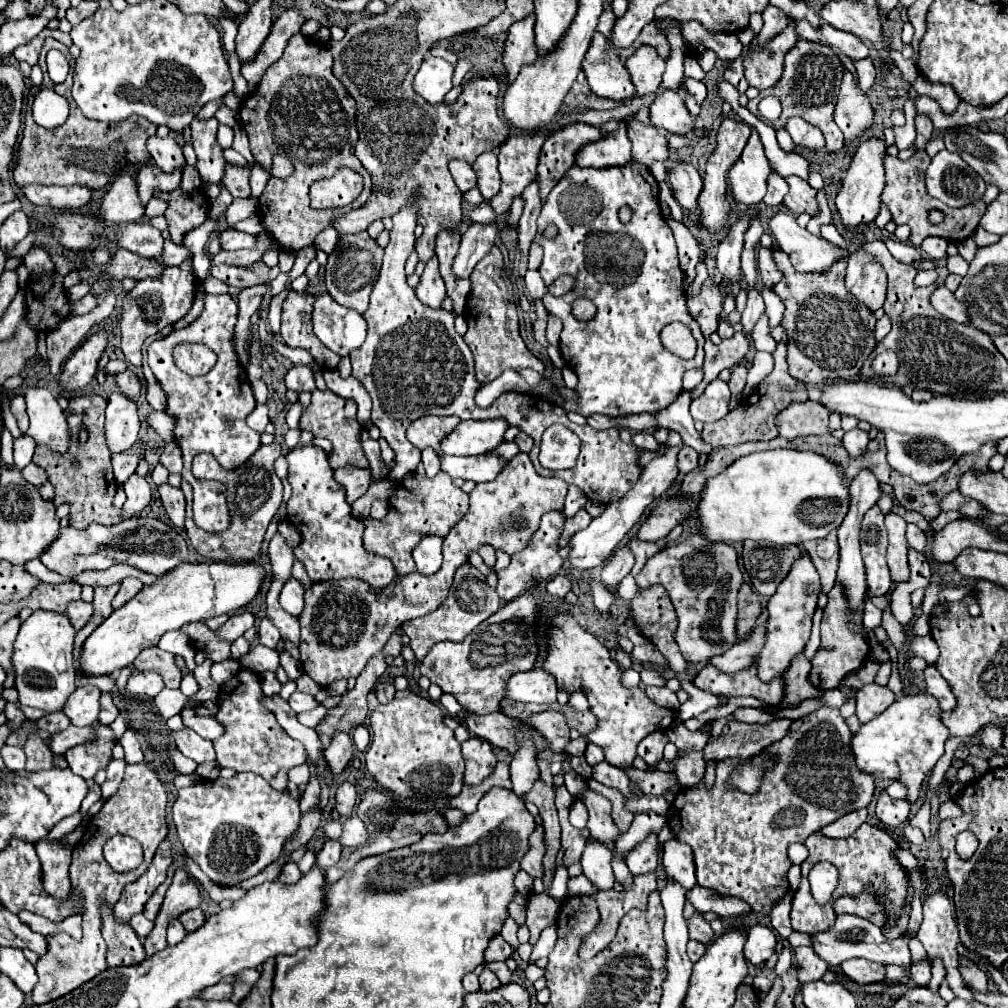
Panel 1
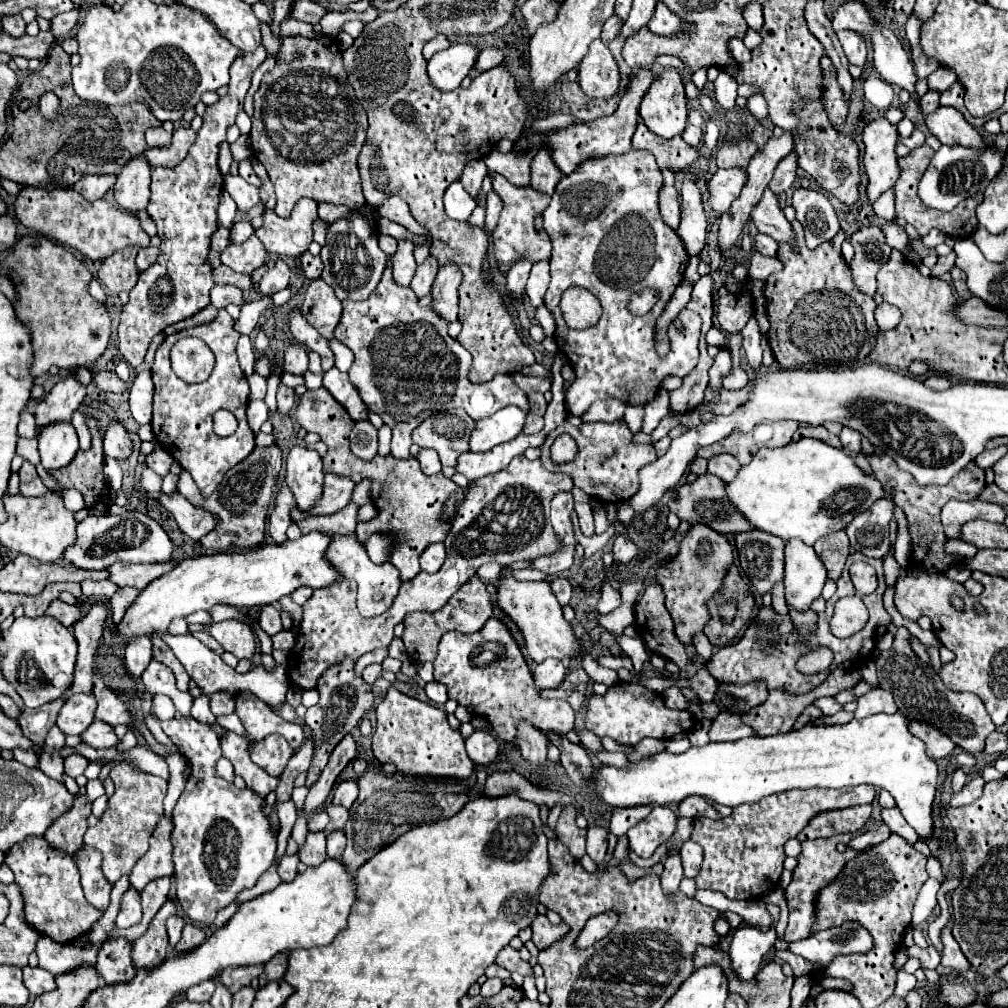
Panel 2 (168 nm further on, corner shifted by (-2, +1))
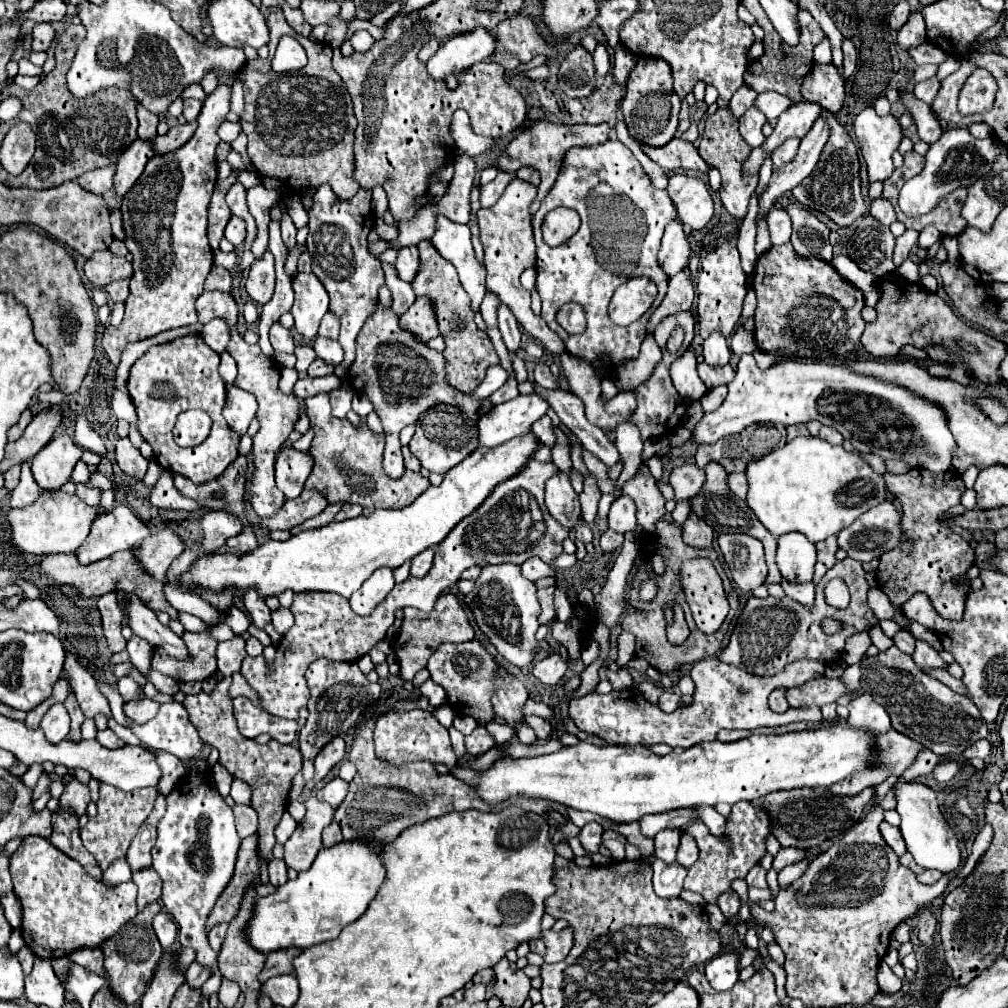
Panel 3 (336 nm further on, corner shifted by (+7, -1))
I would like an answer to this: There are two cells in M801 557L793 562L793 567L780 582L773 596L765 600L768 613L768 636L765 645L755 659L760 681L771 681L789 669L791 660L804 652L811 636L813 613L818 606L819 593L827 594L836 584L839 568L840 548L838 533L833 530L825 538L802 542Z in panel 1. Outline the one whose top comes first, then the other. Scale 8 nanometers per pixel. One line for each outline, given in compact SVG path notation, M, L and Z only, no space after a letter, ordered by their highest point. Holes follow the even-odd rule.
M833 530L825 538L802 542L801 548L809 554L815 569L819 573L822 593L829 593L836 584L839 568L838 533Z
M802 549L801 557L793 562L793 567L780 582L773 596L765 600L764 604L768 613L768 636L765 645L755 659L758 665L760 681L771 681L789 669L791 660L804 652L807 641L811 636L813 613L818 606L819 593L822 593L820 576L811 557Z

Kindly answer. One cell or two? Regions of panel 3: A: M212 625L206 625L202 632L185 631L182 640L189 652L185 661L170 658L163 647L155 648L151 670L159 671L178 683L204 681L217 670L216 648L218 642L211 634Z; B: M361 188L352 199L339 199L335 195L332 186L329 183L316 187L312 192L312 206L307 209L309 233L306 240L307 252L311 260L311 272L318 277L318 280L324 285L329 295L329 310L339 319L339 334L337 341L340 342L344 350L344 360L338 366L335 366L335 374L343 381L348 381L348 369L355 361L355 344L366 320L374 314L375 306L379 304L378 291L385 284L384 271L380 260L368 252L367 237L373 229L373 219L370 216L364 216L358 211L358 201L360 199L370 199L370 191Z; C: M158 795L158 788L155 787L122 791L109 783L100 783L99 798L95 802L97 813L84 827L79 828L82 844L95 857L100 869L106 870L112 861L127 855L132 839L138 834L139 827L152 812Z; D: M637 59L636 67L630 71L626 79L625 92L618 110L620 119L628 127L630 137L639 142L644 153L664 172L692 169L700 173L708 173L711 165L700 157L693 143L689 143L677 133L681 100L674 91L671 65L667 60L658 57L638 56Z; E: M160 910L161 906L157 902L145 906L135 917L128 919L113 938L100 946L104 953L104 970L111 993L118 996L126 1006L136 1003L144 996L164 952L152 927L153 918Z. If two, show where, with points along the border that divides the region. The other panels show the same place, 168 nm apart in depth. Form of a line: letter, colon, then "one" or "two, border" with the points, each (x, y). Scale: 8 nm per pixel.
A: one
B: one
C: one
D: two, border (677, 135), (657, 147), (649, 146), (644, 142), (639, 143)
E: one

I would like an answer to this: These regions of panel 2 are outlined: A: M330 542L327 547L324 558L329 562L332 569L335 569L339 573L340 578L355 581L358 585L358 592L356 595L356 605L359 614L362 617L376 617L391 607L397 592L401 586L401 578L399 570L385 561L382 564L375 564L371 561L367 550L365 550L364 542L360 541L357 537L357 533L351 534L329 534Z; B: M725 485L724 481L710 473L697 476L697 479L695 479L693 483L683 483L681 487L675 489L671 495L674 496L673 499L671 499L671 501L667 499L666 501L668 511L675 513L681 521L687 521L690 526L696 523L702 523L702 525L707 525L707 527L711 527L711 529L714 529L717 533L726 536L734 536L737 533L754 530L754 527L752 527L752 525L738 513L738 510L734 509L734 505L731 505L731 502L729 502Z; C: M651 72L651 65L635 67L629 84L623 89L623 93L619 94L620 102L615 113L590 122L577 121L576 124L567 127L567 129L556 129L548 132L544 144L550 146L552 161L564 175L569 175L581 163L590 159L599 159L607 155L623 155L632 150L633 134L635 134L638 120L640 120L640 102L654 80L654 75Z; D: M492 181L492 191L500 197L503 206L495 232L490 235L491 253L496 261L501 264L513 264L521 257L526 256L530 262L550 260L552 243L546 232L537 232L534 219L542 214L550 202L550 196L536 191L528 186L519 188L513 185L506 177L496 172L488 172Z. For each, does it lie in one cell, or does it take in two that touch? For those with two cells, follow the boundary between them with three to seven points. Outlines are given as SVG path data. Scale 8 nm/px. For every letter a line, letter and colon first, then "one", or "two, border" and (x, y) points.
A: one
B: one
C: one
D: one

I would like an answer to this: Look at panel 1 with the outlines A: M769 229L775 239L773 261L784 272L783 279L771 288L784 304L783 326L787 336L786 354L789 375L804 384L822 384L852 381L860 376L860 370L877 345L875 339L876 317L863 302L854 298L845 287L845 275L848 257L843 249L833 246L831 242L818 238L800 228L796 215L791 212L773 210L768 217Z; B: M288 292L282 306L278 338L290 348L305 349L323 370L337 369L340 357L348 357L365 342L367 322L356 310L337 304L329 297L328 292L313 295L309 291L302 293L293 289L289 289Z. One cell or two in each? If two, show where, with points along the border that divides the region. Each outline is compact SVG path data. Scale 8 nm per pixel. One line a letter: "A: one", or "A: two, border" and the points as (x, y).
A: two, border (775, 246), (784, 251), (790, 262), (802, 272), (823, 270), (845, 255)
B: two, border (315, 294), (310, 314), (312, 332), (324, 345), (340, 356)

